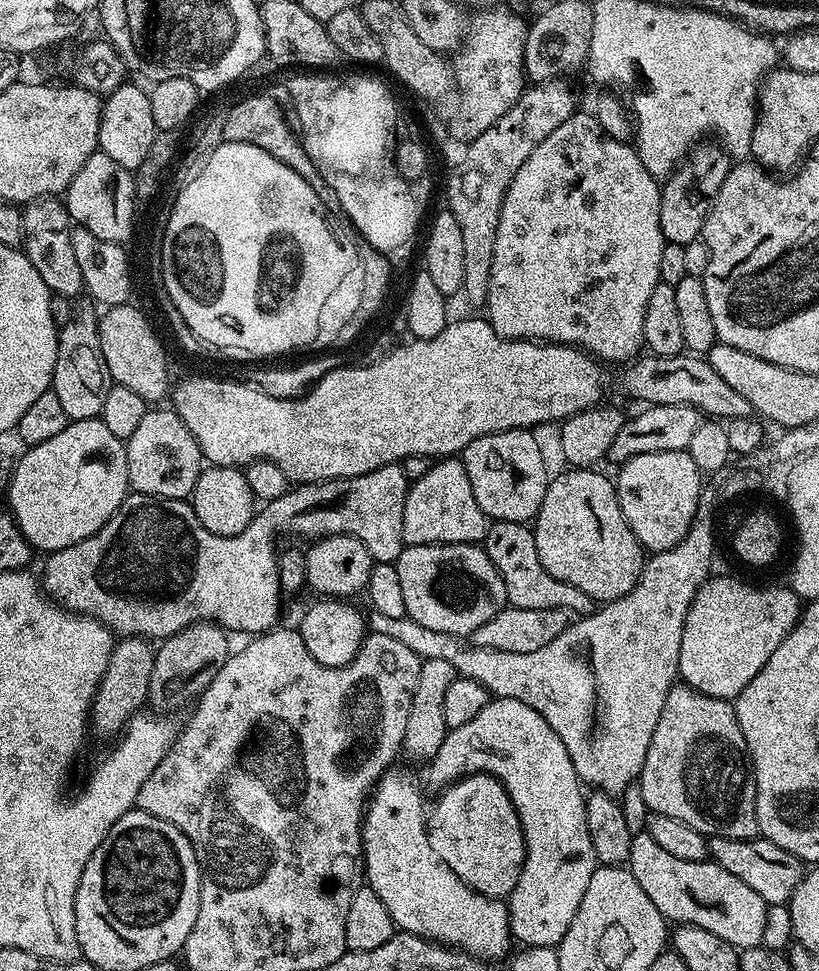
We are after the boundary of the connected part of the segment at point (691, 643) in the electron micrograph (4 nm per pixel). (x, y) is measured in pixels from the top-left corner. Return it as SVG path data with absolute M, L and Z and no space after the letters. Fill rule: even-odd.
M716 576L704 581L696 592L694 602L688 607L686 622L682 630L682 650L678 676L689 688L698 690L707 696L731 701L739 696L750 678L766 666L766 658L778 650L782 638L800 621L802 601L791 587L755 588L744 580L735 580L732 576Z

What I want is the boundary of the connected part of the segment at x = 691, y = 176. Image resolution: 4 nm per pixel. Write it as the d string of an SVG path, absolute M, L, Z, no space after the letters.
M719 143L698 144L671 176L663 181L660 194L660 225L665 241L669 244L691 246L701 239L708 207L718 194L730 167L730 157Z

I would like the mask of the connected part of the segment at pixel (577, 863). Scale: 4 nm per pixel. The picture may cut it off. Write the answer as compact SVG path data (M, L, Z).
M492 698L476 717L466 722L466 726L449 730L442 746L438 746L438 754L427 761L426 768L428 784L436 790L443 790L464 776L477 772L484 772L504 784L521 820L525 838L525 862L517 885L506 900L512 935L521 945L530 948L555 948L562 942L566 930L570 930L570 922L574 922L574 914L578 914L578 906L582 906L582 894L586 894L590 874L594 874L598 866L586 826L586 792L574 770L574 762L570 762L570 754L566 754L566 746L562 746L562 738L558 738L558 734L550 730L550 722L546 722L538 710L526 706L526 702L514 698Z

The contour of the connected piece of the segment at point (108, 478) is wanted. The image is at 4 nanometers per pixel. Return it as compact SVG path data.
M99 418L94 420L73 420L54 438L47 442L31 445L21 460L15 461L12 481L6 489L6 503L22 534L37 553L51 554L74 542L90 538L122 506L130 494L128 482L128 450L125 441L120 440Z

